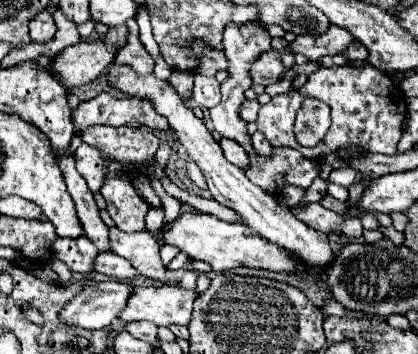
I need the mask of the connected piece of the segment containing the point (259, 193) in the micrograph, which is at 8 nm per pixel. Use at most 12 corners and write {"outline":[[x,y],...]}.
{"outline":[[113,64],[107,82],[169,120],[211,196],[309,266],[327,234],[251,184],[167,80]]}

